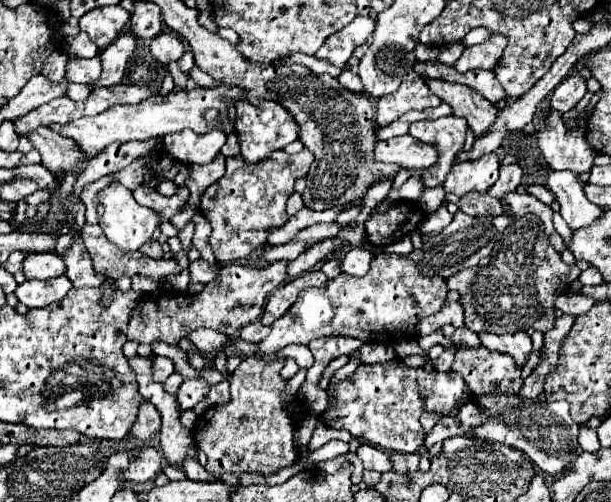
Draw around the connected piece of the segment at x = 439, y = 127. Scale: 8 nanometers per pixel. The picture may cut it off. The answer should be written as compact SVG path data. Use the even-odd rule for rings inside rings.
M455 115L439 117L433 121L411 123L409 135L423 143L433 145L439 151L439 159L437 159L439 169L427 169L427 175L421 175L425 187L437 187L445 181L455 161L455 155L459 155L459 151L463 149L465 133L467 133L467 121Z

